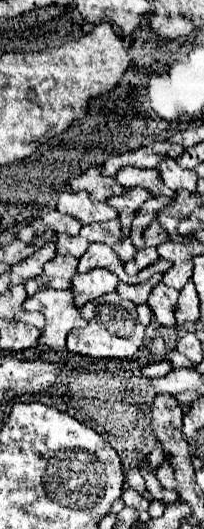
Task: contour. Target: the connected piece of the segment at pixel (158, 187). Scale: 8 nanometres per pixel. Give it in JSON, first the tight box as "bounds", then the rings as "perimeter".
{"bounds":[115,167,175,197],"perimeter":[[[123,167],[123,169],[115,175],[115,179],[117,179],[123,187],[145,187],[145,189],[151,191],[151,195],[155,195],[155,197],[175,197],[175,193],[163,185],[163,179],[161,179],[159,175],[161,175],[161,173],[159,173],[157,169]]]}

